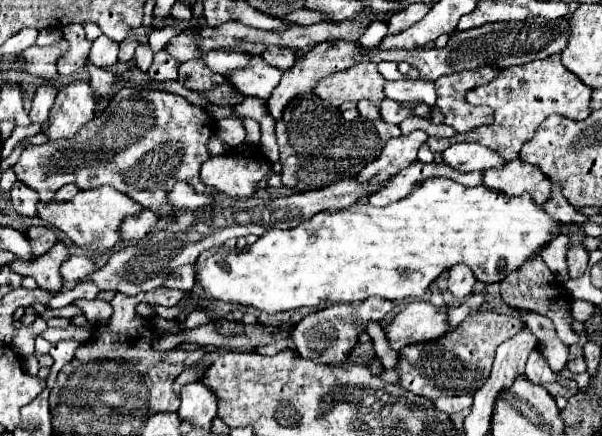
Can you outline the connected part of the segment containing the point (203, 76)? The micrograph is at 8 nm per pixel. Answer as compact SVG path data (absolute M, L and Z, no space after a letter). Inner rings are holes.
M194 59L190 63L180 65L178 81L192 91L208 91L222 85L226 79L222 79L222 75L214 75L212 71L206 71L206 67L202 67L202 59Z

